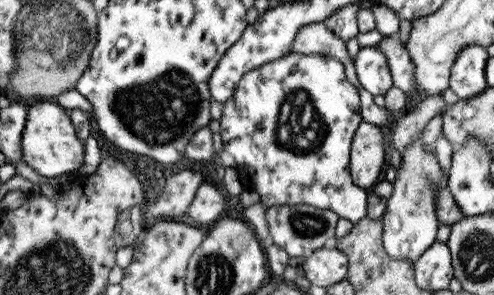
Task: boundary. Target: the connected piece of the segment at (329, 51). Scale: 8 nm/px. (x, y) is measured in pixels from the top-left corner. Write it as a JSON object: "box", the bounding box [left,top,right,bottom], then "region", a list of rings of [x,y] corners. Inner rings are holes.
{"box":[290,22,360,89],"region":[[[323,22],[304,25],[297,32],[295,39],[292,40],[290,53],[302,54],[303,56],[322,55],[340,61],[343,64],[347,81],[360,89],[353,62],[348,58],[345,41],[334,36],[331,30],[324,27]]]}

